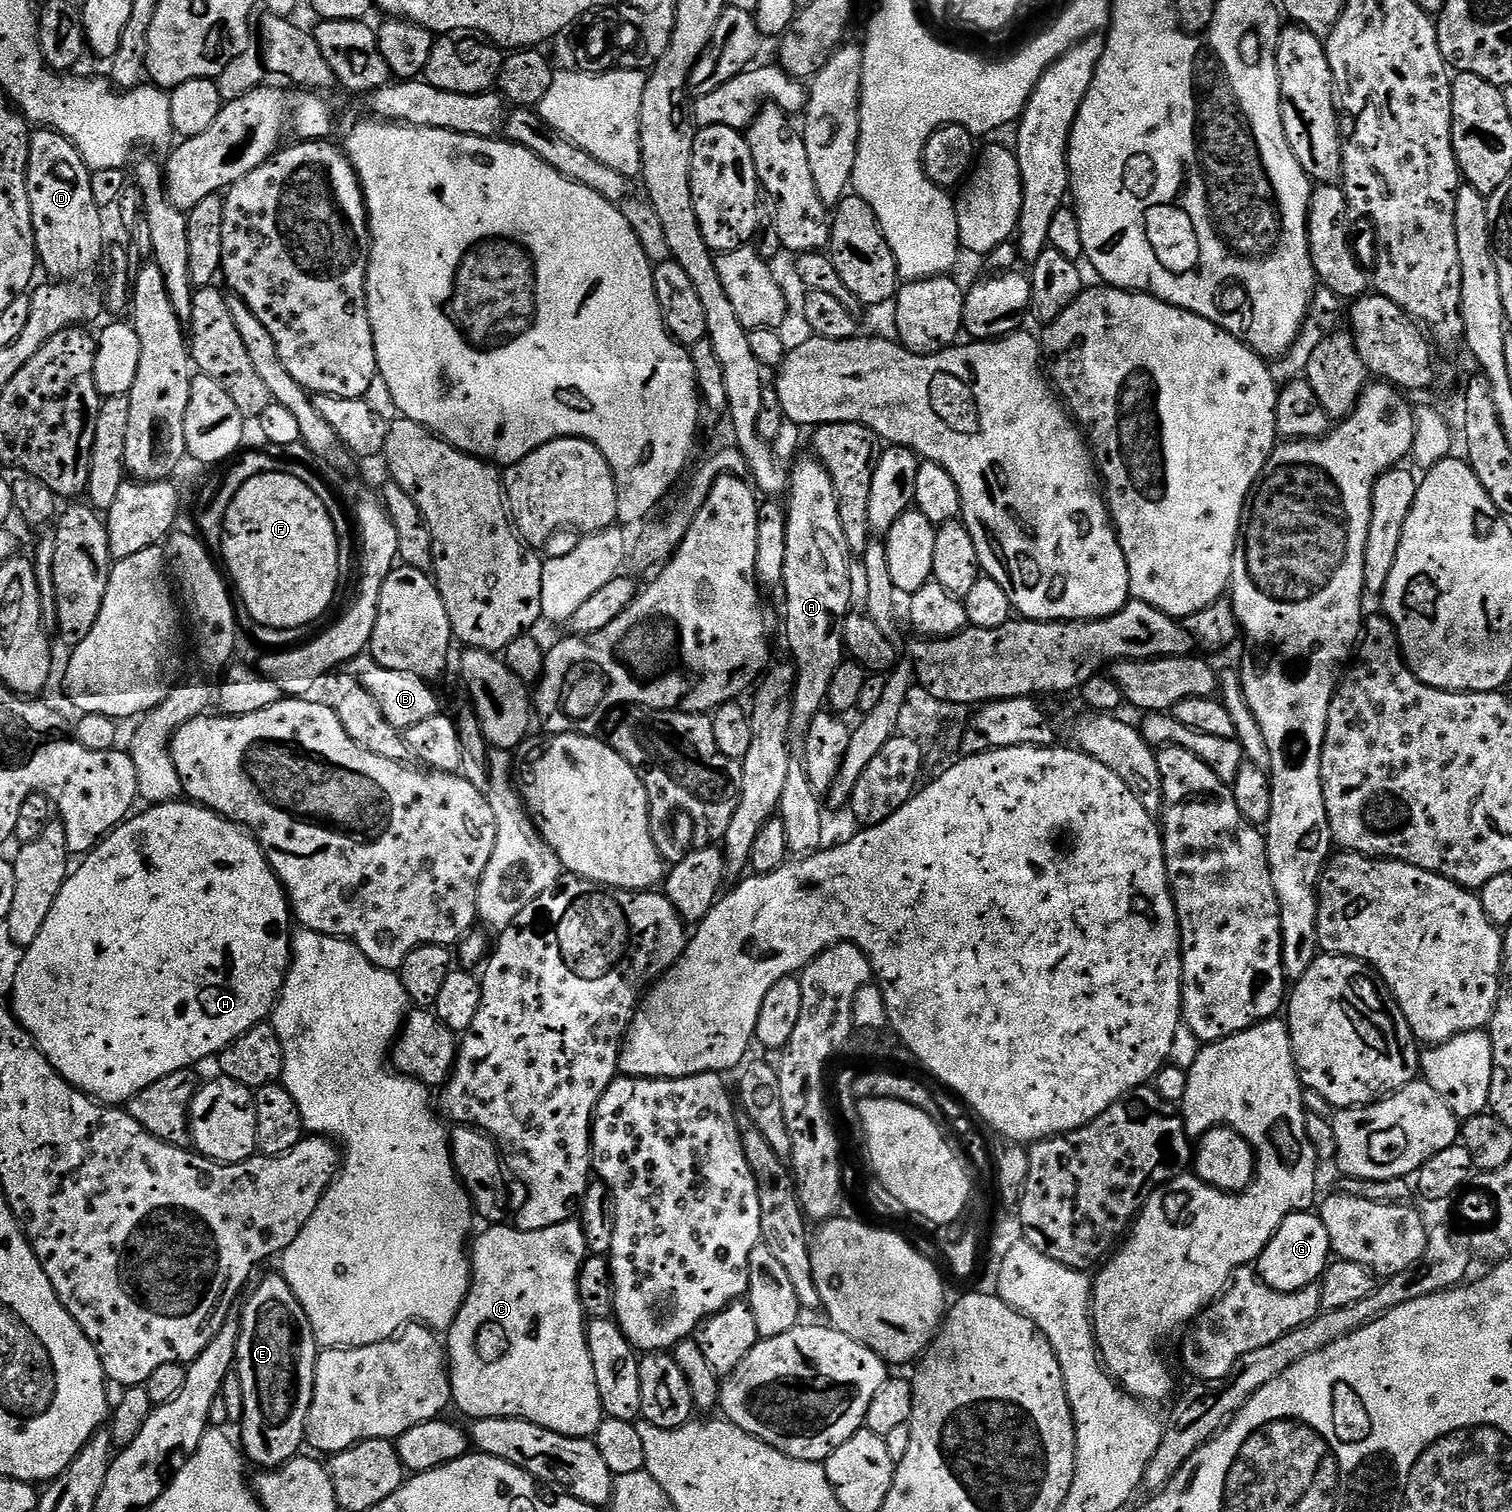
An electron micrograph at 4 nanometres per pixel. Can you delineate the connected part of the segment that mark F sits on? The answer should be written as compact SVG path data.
M261 471L259 475L250 478L238 490L230 502L229 509L226 510L224 524L224 538L222 554L224 560L228 563L227 575L232 575L231 583L236 583L235 591L238 593L238 600L244 603L244 608L257 621L255 622L262 628L298 628L307 629L307 624L312 624L315 620L320 620L324 616L324 611L332 604L332 599L336 596L336 587L340 584L340 536L336 533L336 524L332 521L332 516L328 513L329 505L318 494L298 478L286 472L265 472Z

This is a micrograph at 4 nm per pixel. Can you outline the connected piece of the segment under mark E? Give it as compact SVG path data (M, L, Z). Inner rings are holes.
M283 1275L268 1276L252 1293L247 1293L244 1308L239 1309L240 1337L236 1351L235 1371L240 1373L242 1398L244 1399L244 1419L239 1425L242 1452L249 1461L257 1464L260 1470L275 1470L287 1460L301 1455L306 1441L306 1418L314 1398L314 1378L316 1377L316 1358L318 1345L316 1335L308 1321L306 1310L284 1281Z

